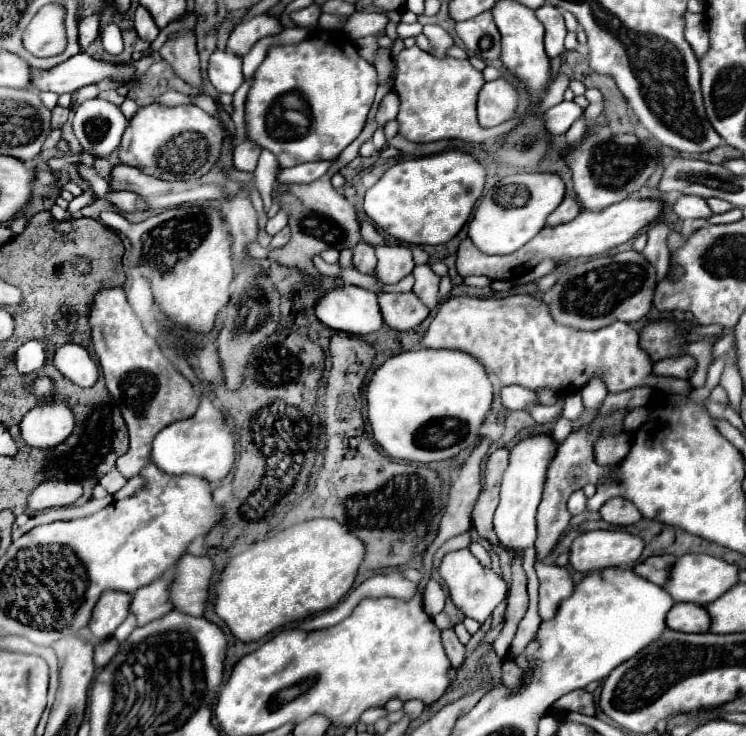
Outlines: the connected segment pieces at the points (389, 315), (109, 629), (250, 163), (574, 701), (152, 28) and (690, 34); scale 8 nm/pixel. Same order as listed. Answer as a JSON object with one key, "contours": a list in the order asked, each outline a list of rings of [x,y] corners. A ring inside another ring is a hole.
{"contours":[[[[413,292],[379,294],[379,306],[383,322],[393,330],[411,330],[429,316],[429,310],[419,302]]],[[[109,590],[99,598],[99,602],[93,610],[91,622],[87,626],[93,640],[101,642],[101,640],[107,640],[113,636],[117,626],[129,614],[129,602],[131,602],[131,594],[115,592],[115,590]]],[[[243,140],[241,144],[237,144],[237,148],[233,150],[233,158],[235,158],[235,168],[237,170],[245,170],[245,172],[253,172],[257,168],[257,158],[259,158],[259,146],[255,146],[251,140]]],[[[573,690],[573,692],[565,694],[565,698],[559,698],[555,702],[555,706],[565,710],[565,712],[581,712],[581,714],[587,714],[587,716],[595,714],[593,694],[589,694],[587,690]]],[[[139,6],[137,12],[135,12],[135,30],[137,30],[139,38],[149,42],[149,44],[153,44],[157,40],[157,36],[159,36],[157,24],[153,22],[151,14],[143,6]]],[[[685,14],[685,38],[691,44],[693,52],[699,56],[703,56],[709,48],[709,32],[707,32],[707,22],[705,22],[705,14]]]]}

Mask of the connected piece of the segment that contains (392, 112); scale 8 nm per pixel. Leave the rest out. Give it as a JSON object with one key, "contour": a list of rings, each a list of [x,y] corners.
{"contour":[[[393,92],[385,94],[385,98],[381,100],[379,110],[377,110],[377,128],[383,128],[387,122],[395,120],[397,118],[397,110],[399,110],[397,94],[393,94]]]}

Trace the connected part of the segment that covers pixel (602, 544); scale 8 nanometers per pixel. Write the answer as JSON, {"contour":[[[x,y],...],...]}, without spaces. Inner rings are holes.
{"contour":[[[591,530],[573,540],[569,564],[577,572],[629,566],[639,560],[643,548],[643,538],[627,530]]]}

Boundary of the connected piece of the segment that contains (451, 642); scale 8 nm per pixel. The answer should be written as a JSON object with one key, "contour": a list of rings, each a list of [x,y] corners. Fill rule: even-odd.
{"contour":[[[453,628],[441,630],[441,642],[443,642],[443,648],[445,648],[453,668],[459,668],[463,664],[463,660],[465,660],[465,646],[457,640],[455,630]]]}

